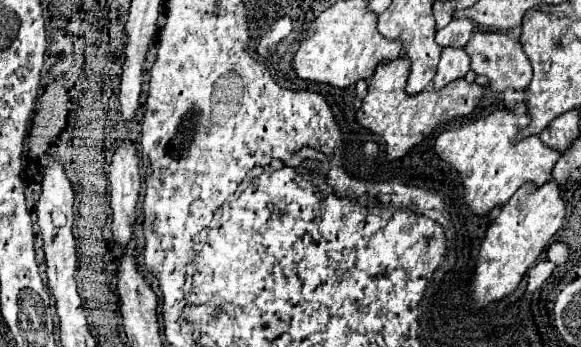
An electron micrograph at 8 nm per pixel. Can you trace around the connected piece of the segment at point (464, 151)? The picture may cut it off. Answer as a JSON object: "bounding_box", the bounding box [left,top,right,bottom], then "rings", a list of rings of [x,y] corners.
{"bounding_box":[435,110,559,216],"rings":[[[499,110],[481,120],[463,124],[457,130],[439,134],[435,142],[435,154],[461,176],[463,202],[471,214],[483,216],[493,208],[507,204],[525,182],[539,188],[549,180],[551,168],[559,160],[559,152],[551,152],[551,148],[543,146],[537,136],[529,136],[517,144],[511,144],[511,138],[527,128],[527,124],[527,116],[515,116],[513,112]]]}

